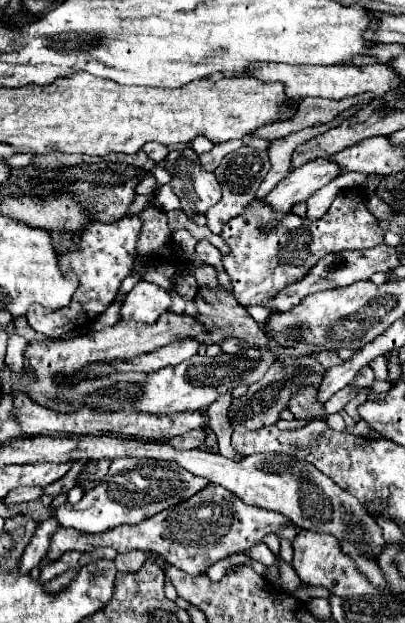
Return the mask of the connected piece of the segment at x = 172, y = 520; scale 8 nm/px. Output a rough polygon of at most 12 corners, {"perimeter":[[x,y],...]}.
{"perimeter":[[208,484],[102,534],[58,528],[48,556],[148,550],[202,574],[292,524]]}

